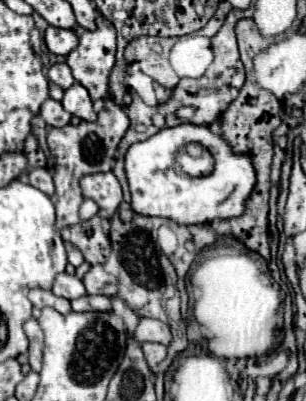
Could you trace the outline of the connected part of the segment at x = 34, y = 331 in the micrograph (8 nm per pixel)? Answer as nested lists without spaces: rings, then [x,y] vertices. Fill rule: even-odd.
[[[29,318],[23,326],[27,338],[29,338],[29,350],[27,350],[27,356],[29,356],[29,366],[39,372],[41,370],[41,352],[43,352],[43,330],[39,326],[39,322],[35,318]]]

